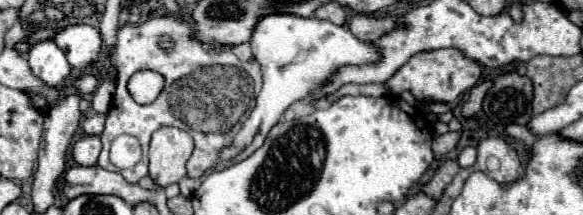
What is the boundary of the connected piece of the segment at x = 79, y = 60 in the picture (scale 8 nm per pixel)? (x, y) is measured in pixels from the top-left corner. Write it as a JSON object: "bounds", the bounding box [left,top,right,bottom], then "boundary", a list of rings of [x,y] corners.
{"bounds":[49,24,101,68],"boundary":[[[85,24],[65,26],[49,40],[55,40],[55,44],[63,48],[67,62],[77,68],[87,68],[91,62],[97,62],[101,50],[99,30]]]}

